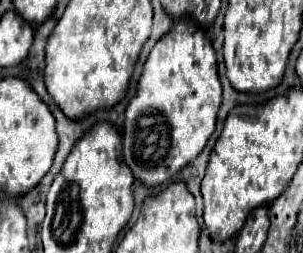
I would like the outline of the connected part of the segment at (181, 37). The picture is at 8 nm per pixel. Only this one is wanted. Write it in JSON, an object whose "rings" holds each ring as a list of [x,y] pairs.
{"rings":[[[175,21],[171,31],[163,35],[151,49],[137,83],[137,93],[125,111],[123,159],[127,167],[145,185],[161,185],[169,181],[183,165],[191,163],[207,145],[211,133],[215,131],[219,105],[221,81],[217,75],[217,57],[211,39],[193,21]]]}

